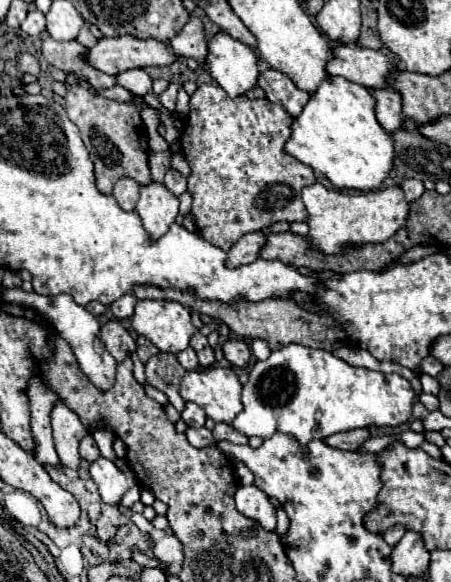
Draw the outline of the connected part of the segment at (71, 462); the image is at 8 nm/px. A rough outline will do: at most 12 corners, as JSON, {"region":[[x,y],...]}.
{"region":[[61,400],[51,412],[63,468],[81,464],[79,442],[89,428]]}

